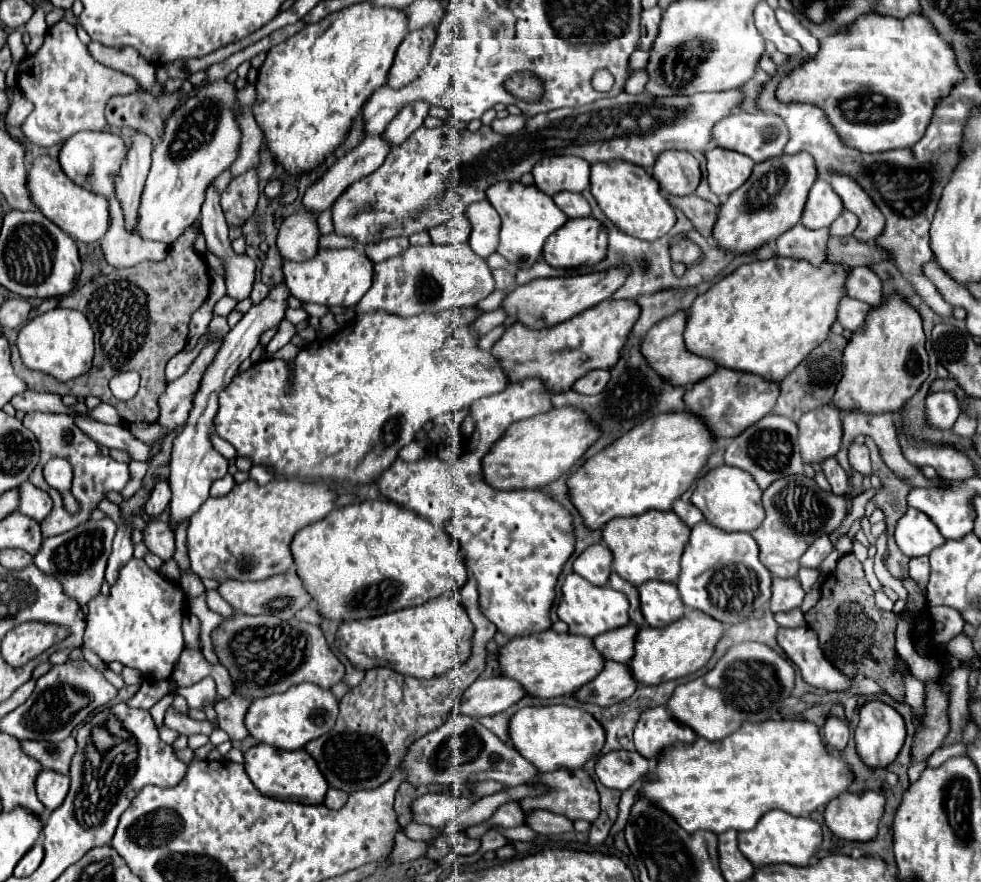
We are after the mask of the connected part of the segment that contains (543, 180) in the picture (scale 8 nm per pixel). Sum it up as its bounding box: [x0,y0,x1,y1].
[532,156,590,196]

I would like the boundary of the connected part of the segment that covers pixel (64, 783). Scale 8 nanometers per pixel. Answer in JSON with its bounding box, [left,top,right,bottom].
[36,770,70,812]

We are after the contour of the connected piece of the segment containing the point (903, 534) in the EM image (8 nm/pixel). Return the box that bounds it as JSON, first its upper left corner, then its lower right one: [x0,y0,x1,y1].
[896,508,946,558]

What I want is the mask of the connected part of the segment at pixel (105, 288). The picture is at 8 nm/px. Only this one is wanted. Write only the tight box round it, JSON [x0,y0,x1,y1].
[10,222,210,424]

